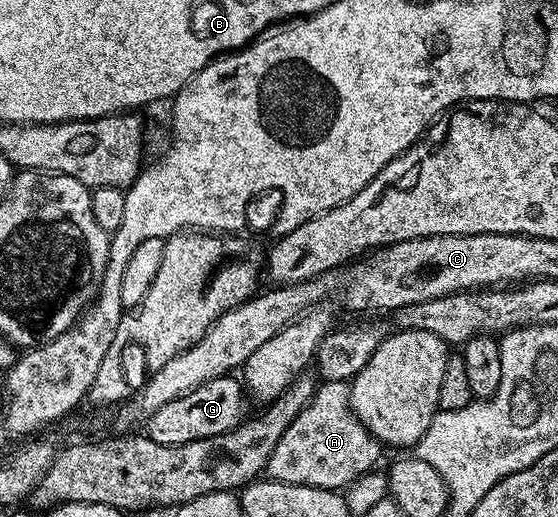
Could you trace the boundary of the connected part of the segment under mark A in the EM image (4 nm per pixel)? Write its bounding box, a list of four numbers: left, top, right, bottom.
[264,381,383,491]

